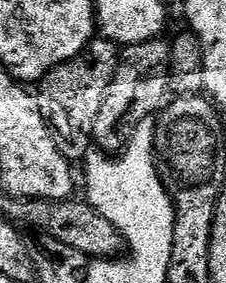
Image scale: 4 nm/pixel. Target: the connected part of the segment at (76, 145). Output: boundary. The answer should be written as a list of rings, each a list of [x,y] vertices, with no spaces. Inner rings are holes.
[[[95,39],[82,52],[81,60],[74,67],[78,69],[70,67],[56,69],[51,72],[48,78],[49,84],[51,83],[50,93],[41,94],[40,97],[42,118],[46,120],[47,125],[54,133],[61,134],[66,133],[66,121],[70,121],[70,129],[74,129],[74,133],[70,133],[70,141],[66,141],[66,137],[62,136],[60,151],[64,156],[70,153],[67,158],[72,163],[83,160],[78,153],[85,157],[87,153],[91,152],[96,115],[100,115],[100,103],[108,91],[110,74],[114,72],[115,62],[119,60],[119,57],[120,49],[115,42]],[[86,61],[99,61],[98,69],[89,73],[90,65]]]

